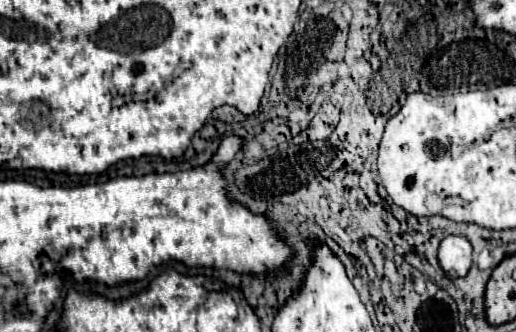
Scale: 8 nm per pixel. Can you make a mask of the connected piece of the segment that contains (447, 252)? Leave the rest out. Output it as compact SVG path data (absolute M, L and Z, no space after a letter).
M446 236L438 248L438 262L446 276L466 276L472 266L472 244L464 236Z

